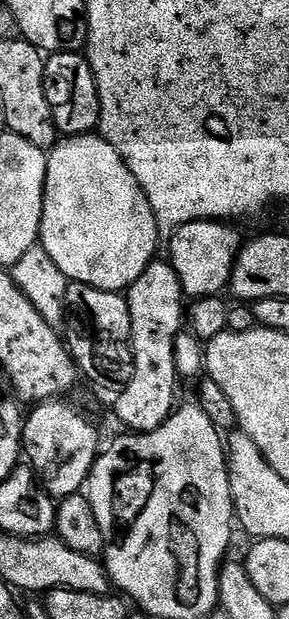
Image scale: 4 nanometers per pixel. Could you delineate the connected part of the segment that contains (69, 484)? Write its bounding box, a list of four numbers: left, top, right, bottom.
[22,399,102,499]

